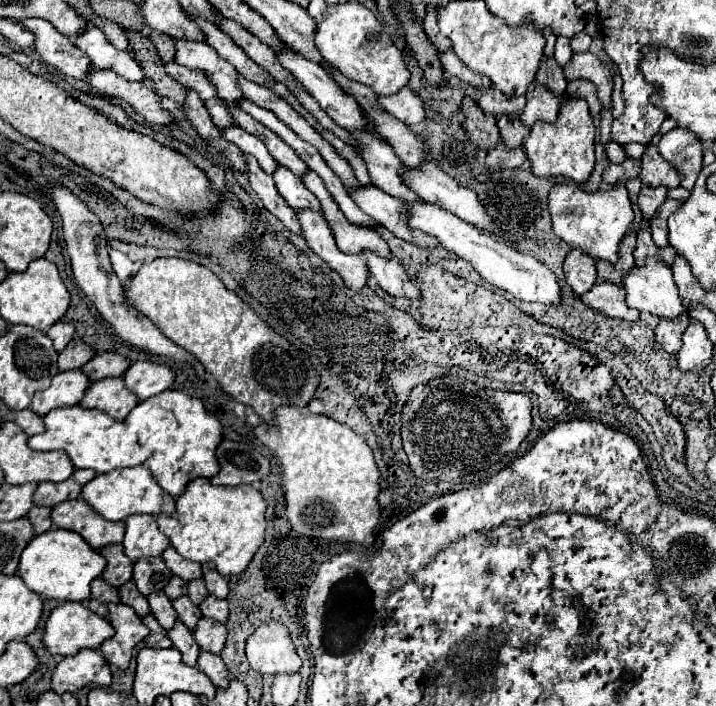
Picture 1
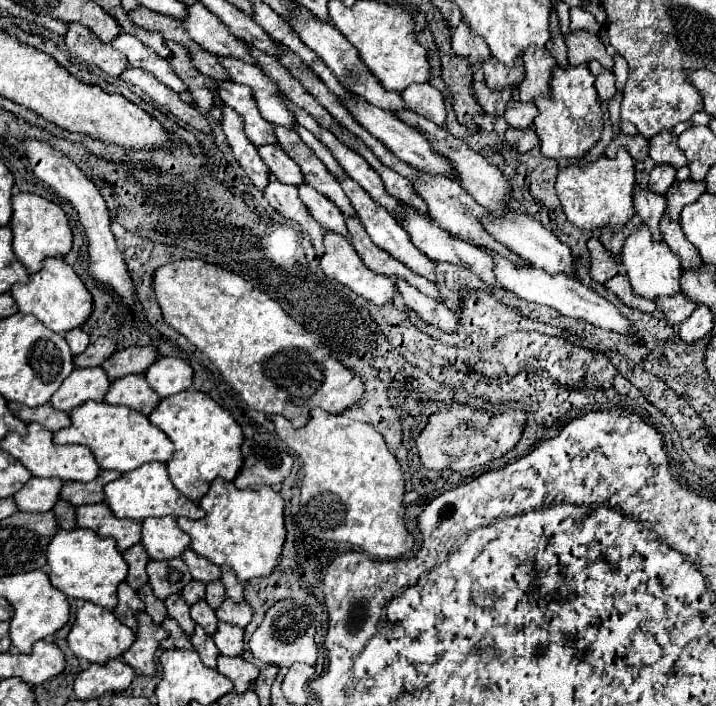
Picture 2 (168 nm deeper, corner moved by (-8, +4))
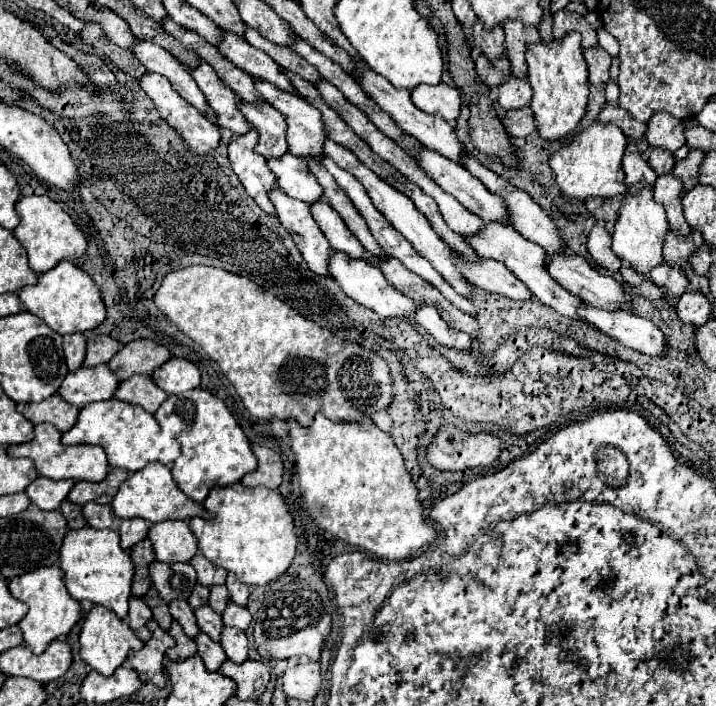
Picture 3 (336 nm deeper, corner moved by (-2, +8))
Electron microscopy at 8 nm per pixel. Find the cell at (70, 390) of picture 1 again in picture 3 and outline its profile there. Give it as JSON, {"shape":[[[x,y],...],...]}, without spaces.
{"shape":[[[99,364],[93,368],[79,368],[77,372],[69,372],[61,384],[61,398],[69,404],[83,408],[85,404],[111,400],[115,390],[119,388],[117,376],[109,370],[107,364]]]}

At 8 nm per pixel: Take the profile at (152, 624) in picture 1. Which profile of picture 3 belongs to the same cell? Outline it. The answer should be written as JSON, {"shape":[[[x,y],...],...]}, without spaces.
{"shape":[[[173,622],[173,624],[171,624],[169,634],[171,634],[171,636],[175,638],[175,642],[177,642],[177,646],[169,652],[169,658],[171,658],[171,660],[185,660],[185,658],[189,658],[189,656],[195,654],[195,642],[193,642],[189,636],[185,636],[185,632],[183,632],[183,628],[181,628],[179,622]]]}

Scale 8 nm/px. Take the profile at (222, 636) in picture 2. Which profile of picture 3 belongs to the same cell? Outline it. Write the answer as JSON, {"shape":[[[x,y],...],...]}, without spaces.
{"shape":[[[223,628],[221,646],[223,646],[227,658],[233,660],[235,664],[241,664],[241,662],[247,660],[249,642],[247,642],[245,632],[241,632],[241,630],[237,630],[237,628]]]}

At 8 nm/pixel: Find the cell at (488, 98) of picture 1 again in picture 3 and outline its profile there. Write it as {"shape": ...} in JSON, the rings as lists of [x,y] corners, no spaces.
{"shape":[[[477,18],[473,26],[473,40],[475,46],[485,52],[485,56],[489,56],[489,60],[495,60],[497,56],[505,54],[505,34],[501,26],[493,26],[491,30],[487,30],[485,24]]]}

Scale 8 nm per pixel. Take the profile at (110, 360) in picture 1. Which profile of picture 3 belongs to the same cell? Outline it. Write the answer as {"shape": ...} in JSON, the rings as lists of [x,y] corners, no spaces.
{"shape":[[[133,340],[125,344],[117,352],[117,356],[113,356],[109,367],[113,370],[113,374],[123,382],[135,374],[151,376],[153,370],[165,364],[169,358],[171,358],[171,352],[165,346],[153,340]]]}

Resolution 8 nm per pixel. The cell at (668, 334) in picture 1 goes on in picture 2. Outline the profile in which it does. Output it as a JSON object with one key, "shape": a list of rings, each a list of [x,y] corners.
{"shape":[[[681,292],[679,296],[663,296],[661,300],[661,306],[663,306],[663,314],[665,314],[665,320],[667,324],[671,326],[679,326],[683,320],[687,320],[693,312],[695,312],[695,304],[691,304]]]}

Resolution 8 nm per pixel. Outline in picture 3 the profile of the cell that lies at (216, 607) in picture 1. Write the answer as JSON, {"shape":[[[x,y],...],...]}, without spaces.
{"shape":[[[231,602],[229,608],[223,612],[223,622],[225,622],[225,626],[247,630],[249,624],[251,624],[251,614],[249,614],[247,608],[241,608],[241,606]]]}

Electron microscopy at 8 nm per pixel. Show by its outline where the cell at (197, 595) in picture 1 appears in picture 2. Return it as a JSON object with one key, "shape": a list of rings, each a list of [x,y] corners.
{"shape":[[[213,580],[213,582],[209,582],[207,584],[207,594],[205,594],[205,600],[207,600],[207,604],[211,606],[211,608],[219,608],[219,604],[223,602],[223,598],[225,598],[225,588],[223,588],[223,584],[219,582],[219,580]]]}

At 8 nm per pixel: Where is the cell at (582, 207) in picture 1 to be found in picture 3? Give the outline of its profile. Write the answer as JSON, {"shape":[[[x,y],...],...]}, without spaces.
{"shape":[[[595,120],[587,130],[579,132],[571,142],[561,146],[549,158],[549,164],[555,172],[561,192],[569,200],[581,200],[581,202],[591,196],[613,198],[625,194],[627,186],[625,186],[625,172],[621,166],[625,146],[627,138],[617,124],[603,124]]]}

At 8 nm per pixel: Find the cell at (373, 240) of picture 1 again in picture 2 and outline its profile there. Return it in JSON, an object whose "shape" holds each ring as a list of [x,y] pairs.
{"shape":[[[353,214],[353,216],[345,216],[347,222],[347,230],[349,230],[349,240],[353,244],[353,248],[357,250],[359,258],[363,260],[363,264],[367,268],[371,268],[377,274],[385,274],[385,276],[399,276],[403,280],[407,280],[411,286],[415,286],[417,290],[421,290],[423,294],[441,300],[439,290],[435,288],[433,282],[429,282],[425,276],[415,274],[411,268],[407,268],[405,264],[401,264],[399,260],[395,260],[391,254],[383,252],[379,246],[375,246],[371,242],[371,238],[367,236],[361,220]]]}

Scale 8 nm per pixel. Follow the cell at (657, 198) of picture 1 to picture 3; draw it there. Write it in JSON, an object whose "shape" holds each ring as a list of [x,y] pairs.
{"shape":[[[651,148],[651,156],[649,156],[649,164],[657,174],[665,174],[673,170],[675,164],[675,156],[673,152],[665,150],[665,148]]]}

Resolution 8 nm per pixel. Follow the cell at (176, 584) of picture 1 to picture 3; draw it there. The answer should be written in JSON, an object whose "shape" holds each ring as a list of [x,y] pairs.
{"shape":[[[197,584],[197,588],[193,590],[193,596],[189,596],[189,606],[195,610],[195,608],[199,608],[199,606],[203,606],[203,604],[207,604],[207,600],[209,600],[209,588],[205,588],[205,586],[201,586],[201,584]]]}

